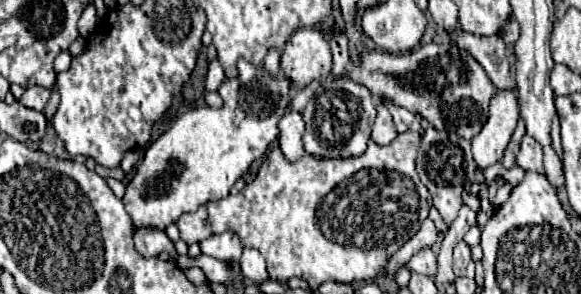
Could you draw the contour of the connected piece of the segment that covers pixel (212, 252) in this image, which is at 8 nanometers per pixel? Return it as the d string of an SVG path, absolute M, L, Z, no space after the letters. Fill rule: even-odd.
M220 233L220 235L212 235L206 241L200 243L200 249L204 255L210 255L214 259L220 259L222 263L230 263L236 265L240 261L242 255L242 245L236 233Z

